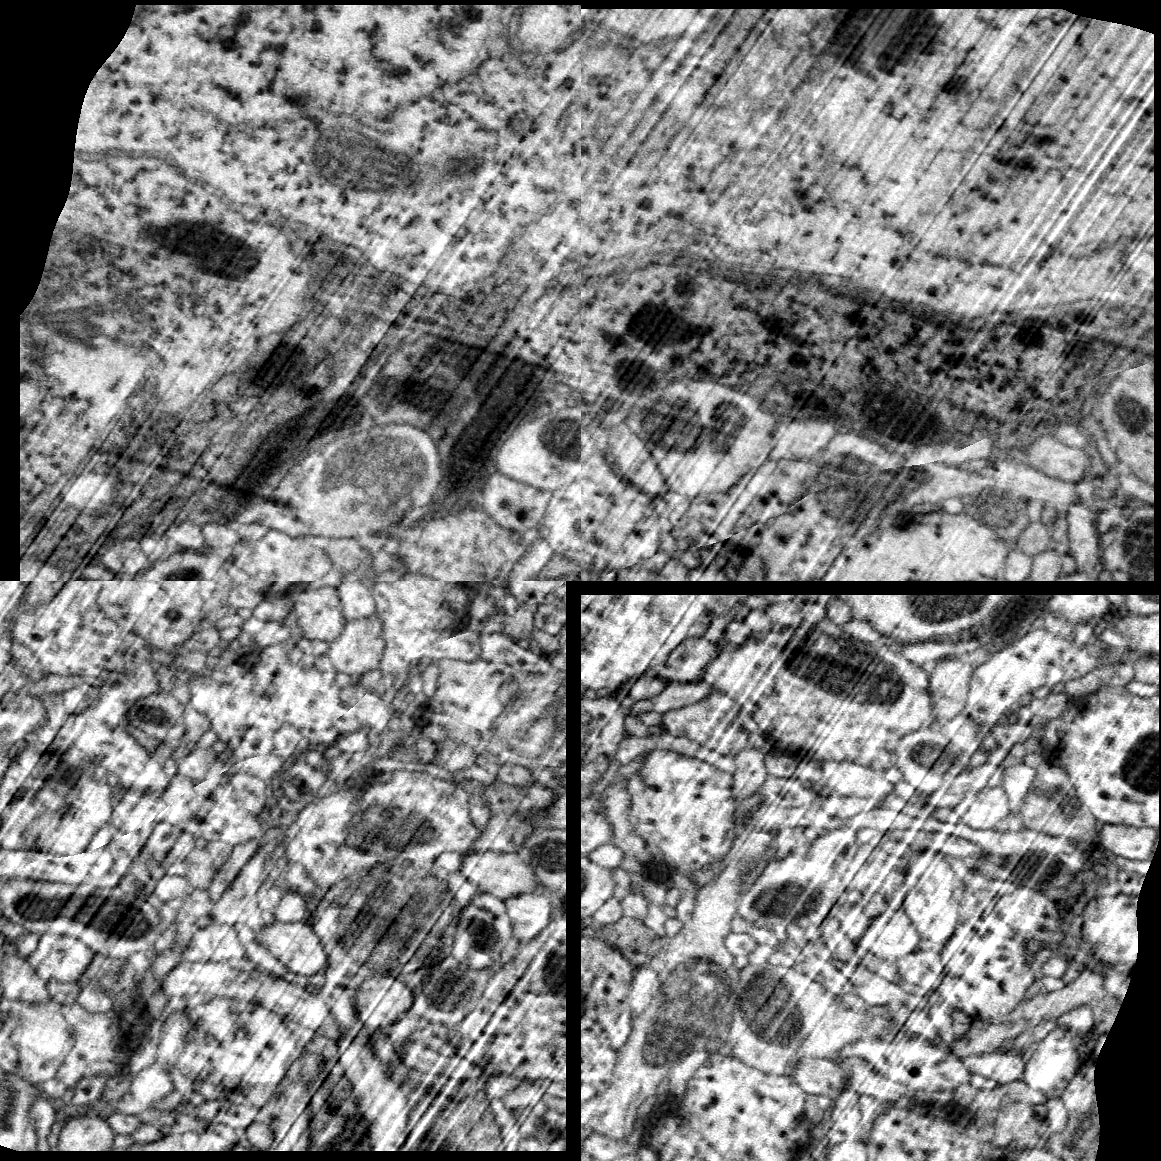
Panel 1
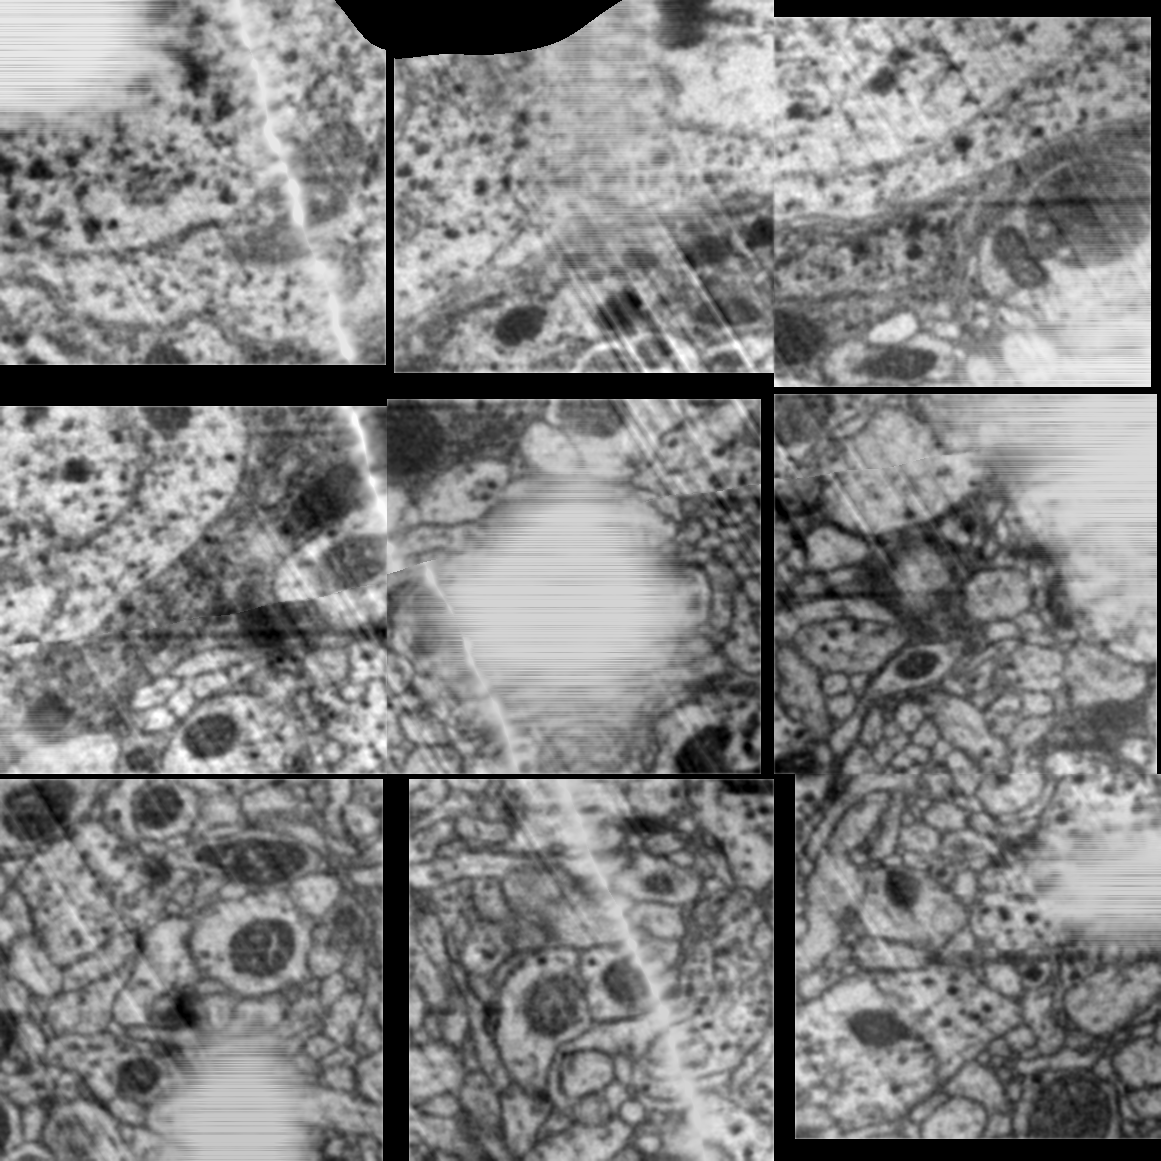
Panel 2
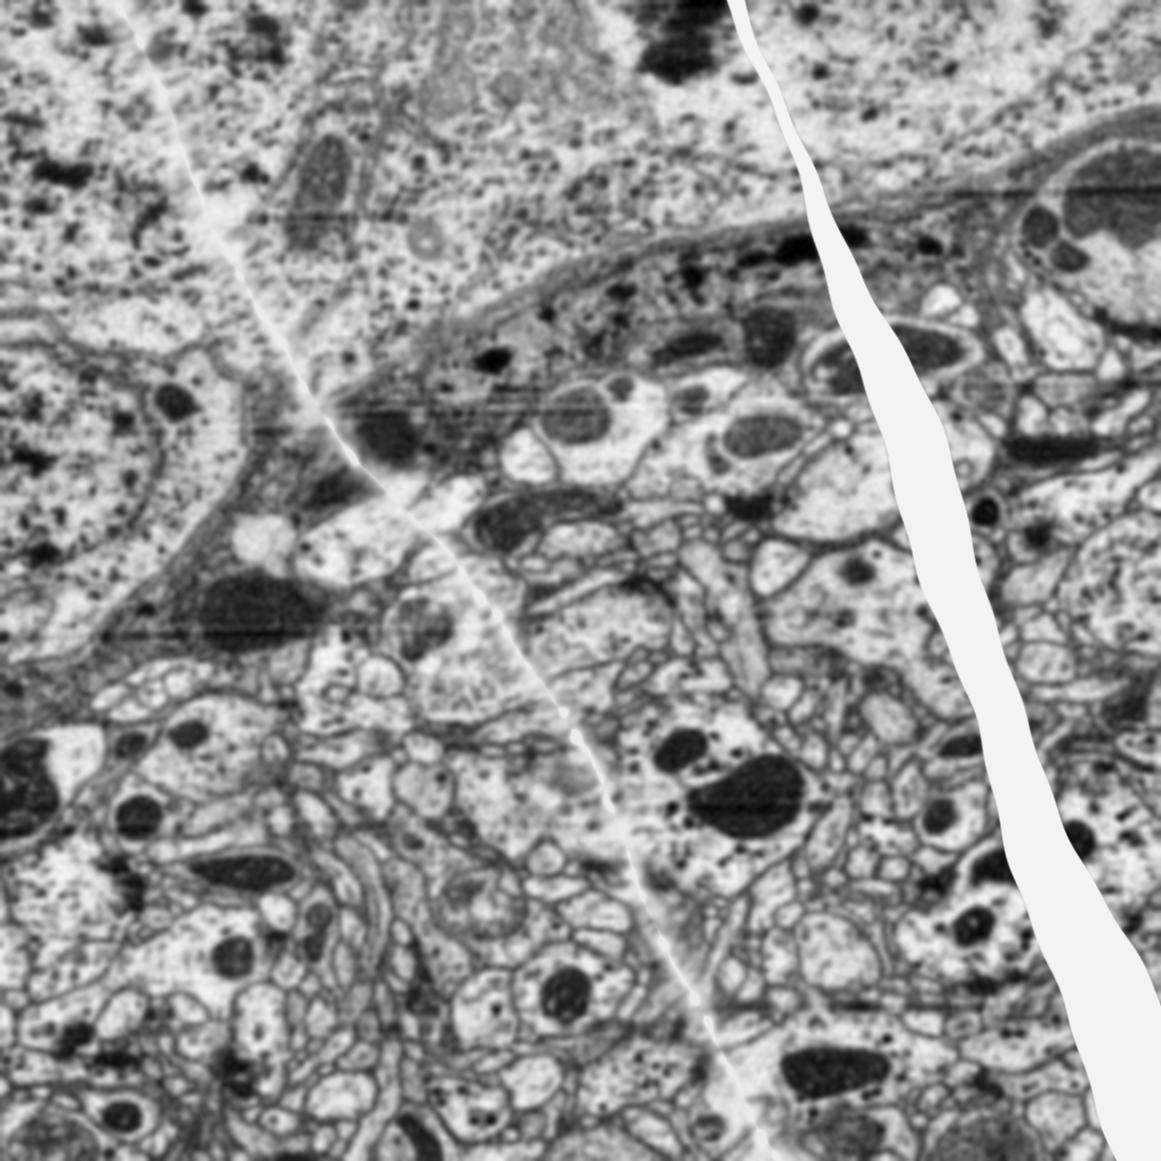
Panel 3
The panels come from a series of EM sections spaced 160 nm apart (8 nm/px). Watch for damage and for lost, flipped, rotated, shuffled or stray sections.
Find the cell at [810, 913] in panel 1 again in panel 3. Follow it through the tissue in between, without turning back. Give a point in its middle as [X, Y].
[777, 888]

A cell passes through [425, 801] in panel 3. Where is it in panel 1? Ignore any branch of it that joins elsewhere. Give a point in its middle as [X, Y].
[359, 650]

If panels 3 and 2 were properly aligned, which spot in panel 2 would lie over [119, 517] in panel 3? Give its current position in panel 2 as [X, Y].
[118, 534]

